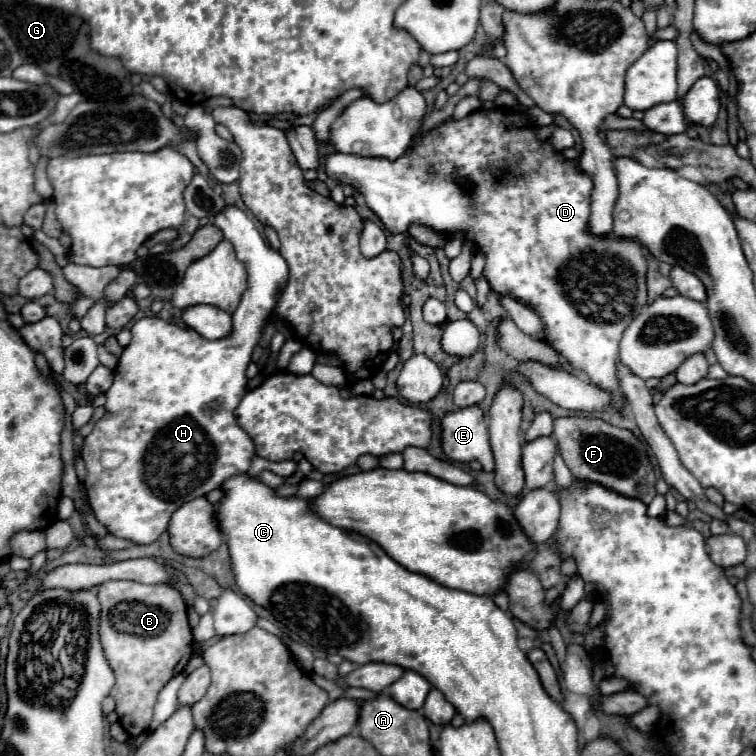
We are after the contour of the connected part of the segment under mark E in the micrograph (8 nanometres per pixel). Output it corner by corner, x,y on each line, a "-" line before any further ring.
472,405
446,413
442,419
442,451
450,461
480,461
486,473
494,471
494,457
488,443
488,427
480,407

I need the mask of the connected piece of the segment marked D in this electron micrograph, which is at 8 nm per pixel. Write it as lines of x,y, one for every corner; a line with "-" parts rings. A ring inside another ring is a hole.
498,107
498,109
478,109
474,113
470,113
468,117
460,119
460,121
448,121
444,125
438,127
438,131
424,135
424,139
412,147
412,151
404,157
400,157
400,161
384,161
384,159
372,159
372,157
356,157
356,155
346,155
346,153
330,153
324,157
322,167
326,171
326,175
332,181
344,183
344,185
352,185
356,187
368,201
370,209
382,219
384,227
390,233
406,233
408,227
412,223
422,223
428,225
440,233
466,233
468,239
472,239
484,253
486,253
486,267
484,267
484,275
490,281
492,289
500,295
508,295
514,297
526,305
530,305
532,309
536,309
536,313
542,317
544,321
544,339
552,341
554,349
564,355
572,367
584,371
590,381
594,385
600,385
602,389
608,389
614,395
614,407
622,407
624,403
624,393
618,387
618,375
616,375
616,361
618,361
618,343
622,339
624,329
632,323
632,319
642,311
642,307
646,305
646,257
644,257
644,249
640,245
636,245
634,241
620,241
616,237
592,237
586,231
586,221
588,221
588,213
590,213
590,191
592,191
592,181
586,173
578,173
576,165
572,161
562,161
558,157
558,153
546,143
546,141
538,141
534,137
534,127
518,113
514,113
510,107
-
468,181
468,193
462,193
460,183

